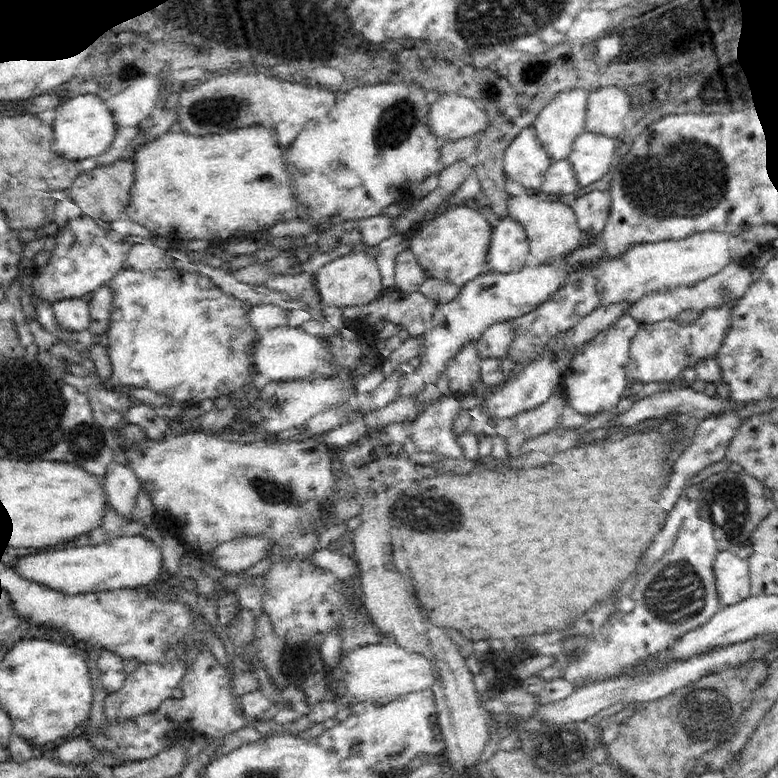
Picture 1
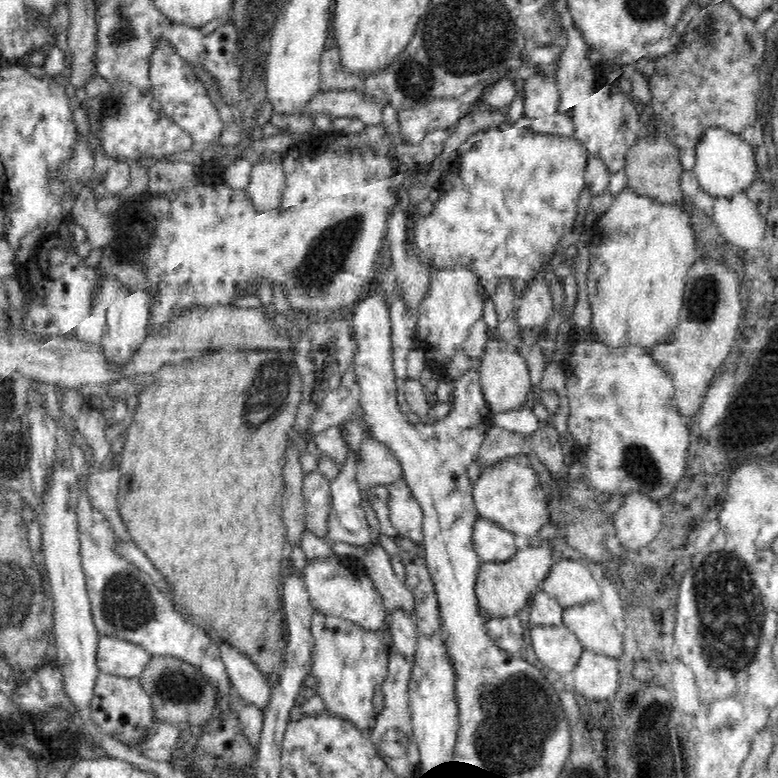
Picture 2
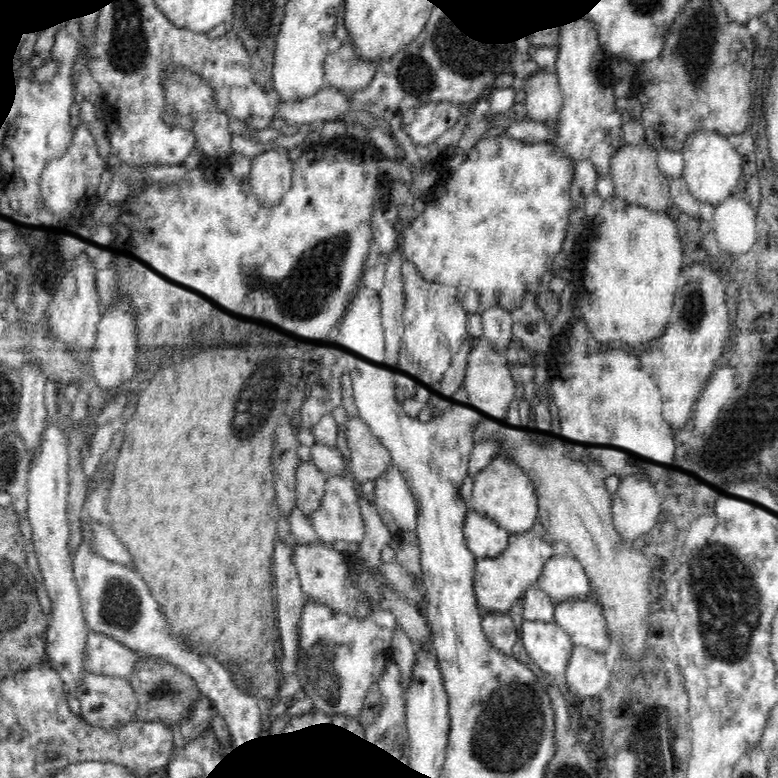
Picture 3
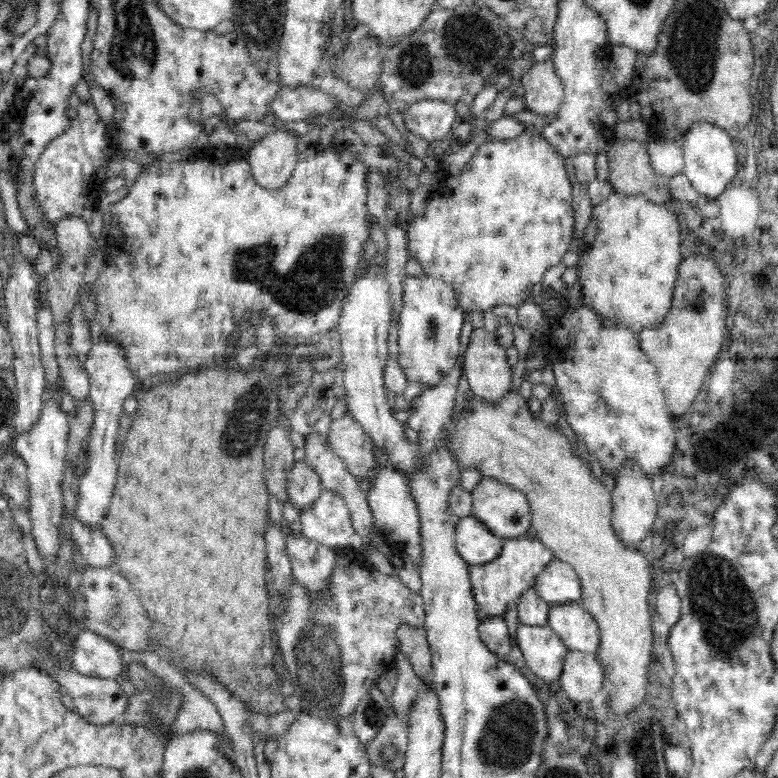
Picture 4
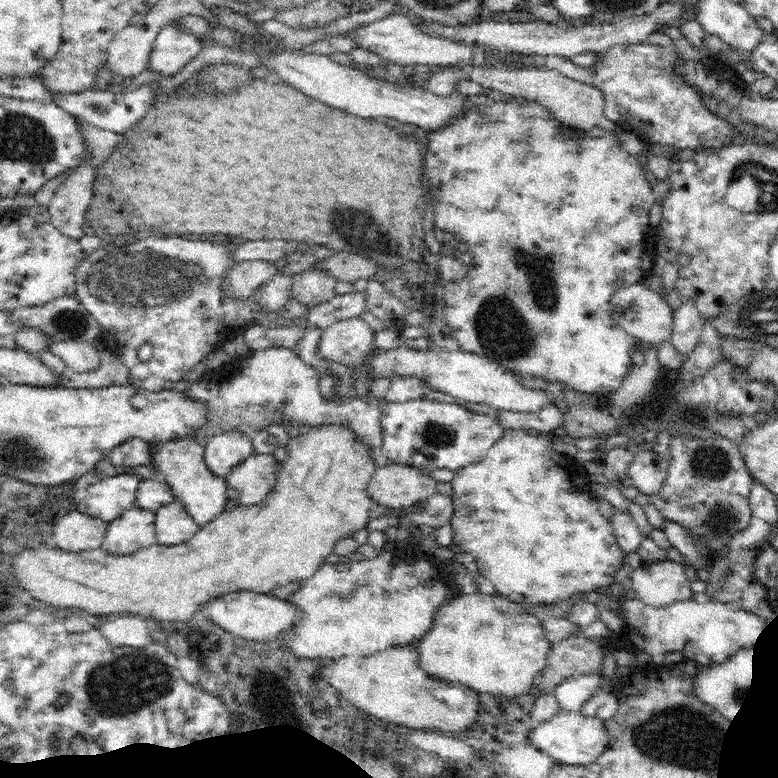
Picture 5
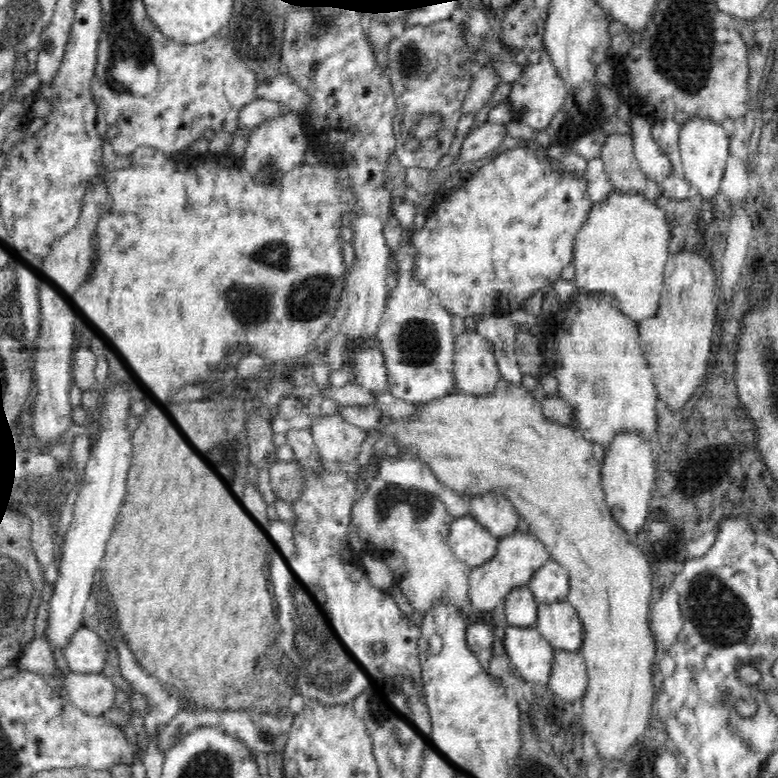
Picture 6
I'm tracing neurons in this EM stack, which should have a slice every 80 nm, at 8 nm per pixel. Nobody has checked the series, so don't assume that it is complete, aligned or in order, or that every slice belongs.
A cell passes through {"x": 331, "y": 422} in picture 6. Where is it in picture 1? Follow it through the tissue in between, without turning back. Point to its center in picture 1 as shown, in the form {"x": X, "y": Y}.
{"x": 464, "y": 376}

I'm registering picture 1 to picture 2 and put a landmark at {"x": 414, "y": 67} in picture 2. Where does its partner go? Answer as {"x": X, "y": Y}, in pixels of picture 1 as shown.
{"x": 73, "y": 450}

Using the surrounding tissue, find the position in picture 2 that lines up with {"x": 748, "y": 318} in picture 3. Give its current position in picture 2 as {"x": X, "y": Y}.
{"x": 759, "y": 307}

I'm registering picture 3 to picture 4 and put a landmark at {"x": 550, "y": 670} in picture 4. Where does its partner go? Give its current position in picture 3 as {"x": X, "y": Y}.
{"x": 552, "y": 665}

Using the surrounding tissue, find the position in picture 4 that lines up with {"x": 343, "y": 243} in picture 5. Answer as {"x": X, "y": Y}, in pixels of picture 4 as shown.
{"x": 252, "y": 457}

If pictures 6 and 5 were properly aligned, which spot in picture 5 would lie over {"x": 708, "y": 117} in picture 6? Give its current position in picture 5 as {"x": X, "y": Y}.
{"x": 610, "y": 747}

